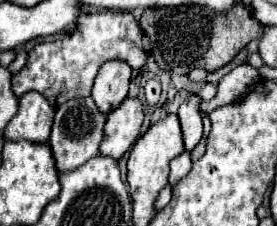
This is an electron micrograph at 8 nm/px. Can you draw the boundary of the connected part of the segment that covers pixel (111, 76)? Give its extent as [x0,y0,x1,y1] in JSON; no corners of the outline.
[91,60,131,114]

